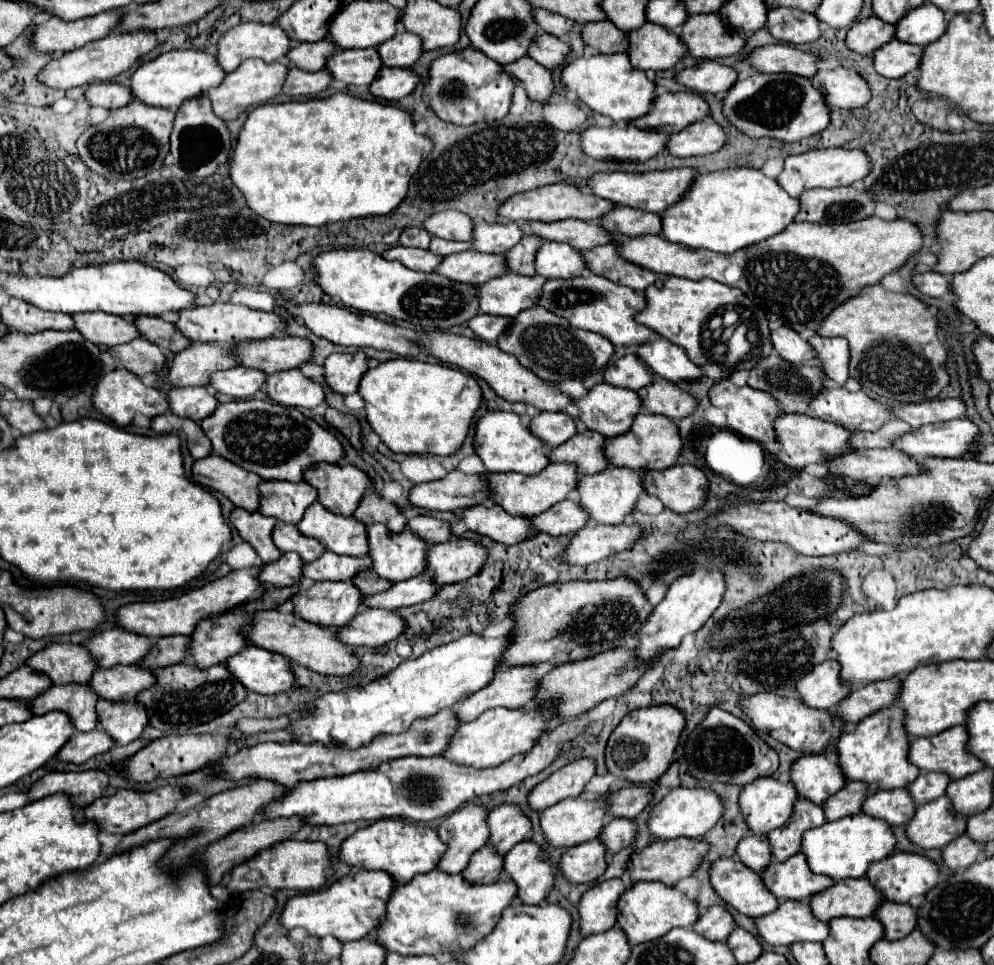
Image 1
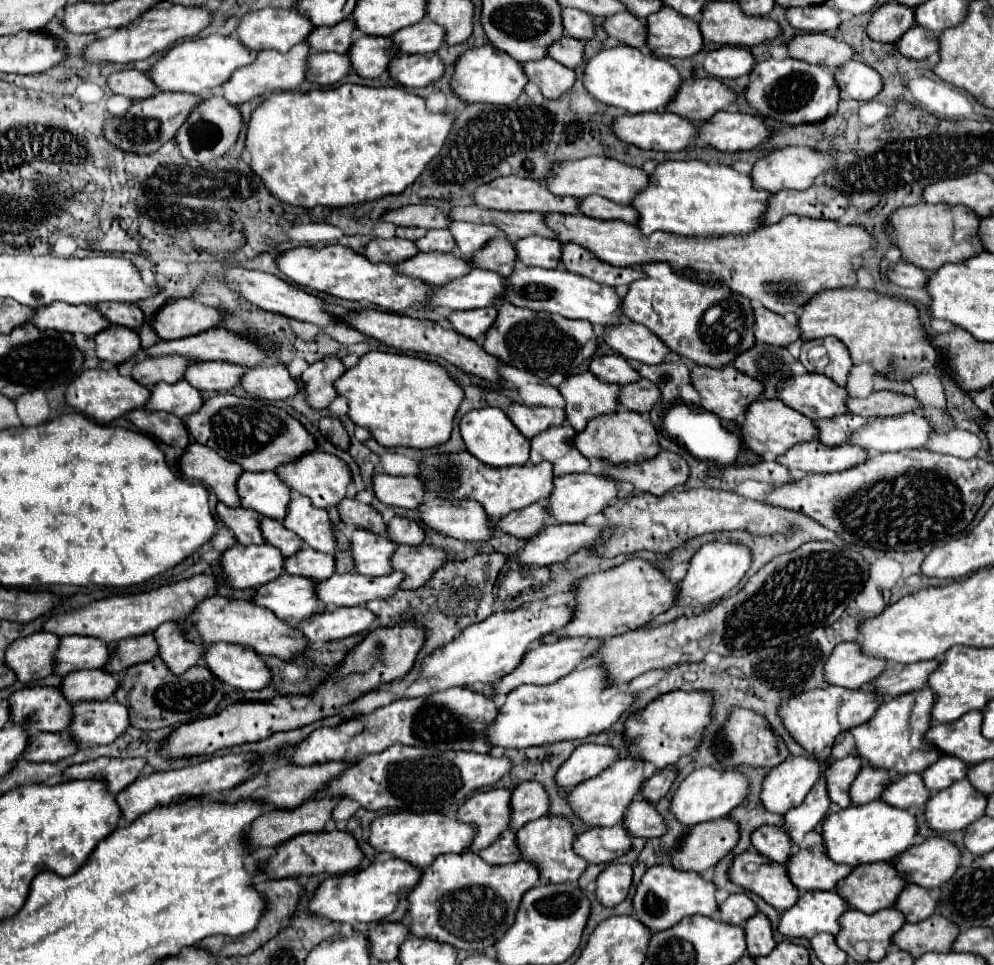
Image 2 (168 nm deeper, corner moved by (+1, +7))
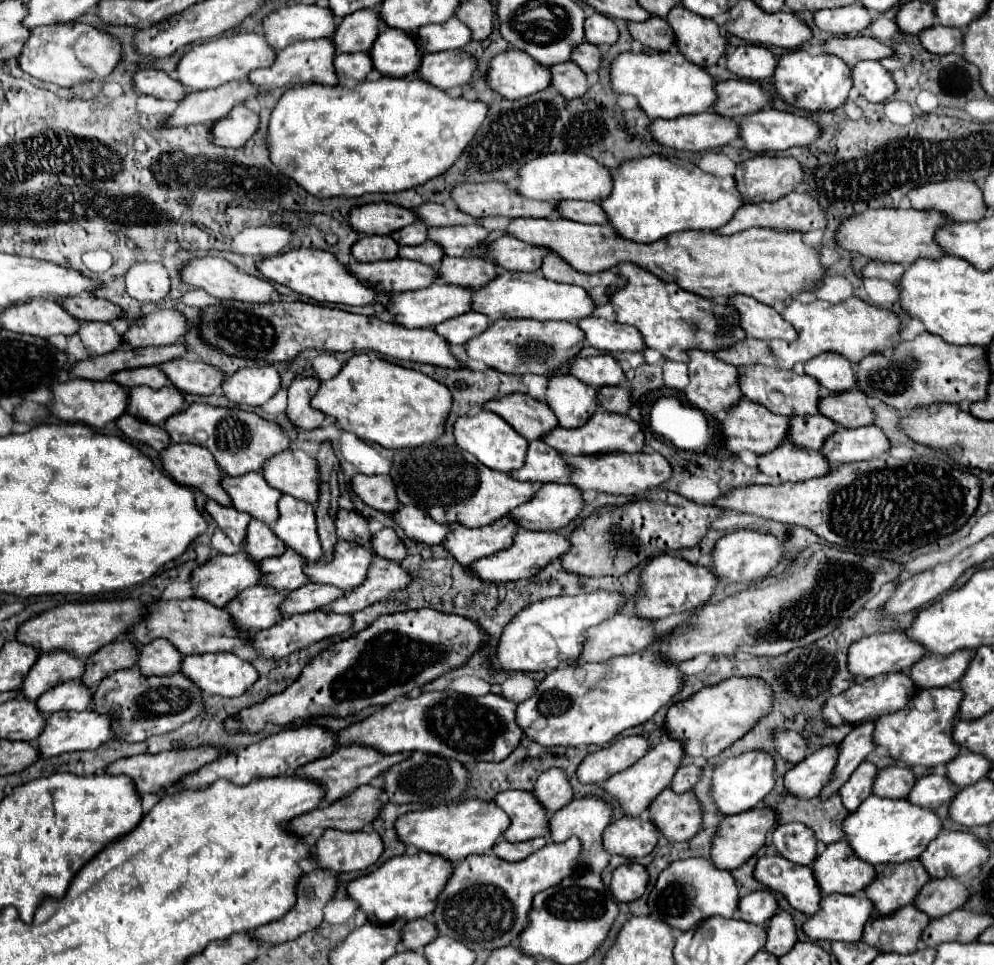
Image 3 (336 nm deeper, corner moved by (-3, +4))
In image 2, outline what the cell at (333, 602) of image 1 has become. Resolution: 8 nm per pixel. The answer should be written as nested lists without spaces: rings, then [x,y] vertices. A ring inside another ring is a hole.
[[[281,573],[281,577],[255,589],[253,603],[271,609],[281,621],[297,625],[325,609],[315,595],[315,585],[311,579]]]

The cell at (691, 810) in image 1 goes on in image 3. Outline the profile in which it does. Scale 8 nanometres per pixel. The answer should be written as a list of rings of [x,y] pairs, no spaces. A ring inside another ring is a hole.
[[[747,752],[733,758],[727,758],[713,770],[711,778],[711,798],[717,810],[725,816],[739,814],[749,808],[755,808],[775,786],[775,768],[773,758],[765,752]]]

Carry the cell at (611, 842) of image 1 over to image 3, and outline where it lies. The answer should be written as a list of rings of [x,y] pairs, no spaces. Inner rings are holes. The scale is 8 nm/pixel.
[[[665,788],[649,806],[649,820],[657,832],[669,840],[683,842],[697,834],[701,826],[701,808],[693,792],[675,794]]]

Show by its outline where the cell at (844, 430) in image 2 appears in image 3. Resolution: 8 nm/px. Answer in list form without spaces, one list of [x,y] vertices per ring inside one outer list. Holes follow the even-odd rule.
[[[823,414],[815,416],[793,416],[791,418],[791,432],[789,440],[807,450],[819,450],[821,444],[837,430],[833,420],[827,420]]]

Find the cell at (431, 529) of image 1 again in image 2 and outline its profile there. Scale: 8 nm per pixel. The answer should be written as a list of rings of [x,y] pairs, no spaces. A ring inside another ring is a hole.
[[[393,517],[387,523],[387,539],[395,545],[421,545],[423,543],[423,527],[415,521],[409,521],[405,517]]]

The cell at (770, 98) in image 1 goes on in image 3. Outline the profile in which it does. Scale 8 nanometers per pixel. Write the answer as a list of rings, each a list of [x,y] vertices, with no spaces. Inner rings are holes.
[[[805,50],[799,52],[789,52],[783,54],[777,62],[775,74],[773,74],[773,84],[777,96],[793,106],[801,108],[807,112],[819,112],[819,110],[837,110],[845,104],[847,94],[853,86],[851,82],[851,68],[847,68],[841,58],[821,54],[821,56],[811,56]]]

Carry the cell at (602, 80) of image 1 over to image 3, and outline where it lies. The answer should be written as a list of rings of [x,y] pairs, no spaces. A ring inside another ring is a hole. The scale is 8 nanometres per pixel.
[[[623,52],[611,62],[611,88],[617,94],[631,94],[649,118],[677,118],[683,114],[707,112],[715,102],[715,80],[699,66],[685,60],[679,52],[633,54]]]

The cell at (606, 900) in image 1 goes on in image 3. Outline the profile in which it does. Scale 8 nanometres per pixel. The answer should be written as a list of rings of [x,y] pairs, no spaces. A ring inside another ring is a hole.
[[[627,862],[613,872],[609,890],[617,902],[631,902],[643,896],[647,880],[649,880],[649,874],[641,864]]]

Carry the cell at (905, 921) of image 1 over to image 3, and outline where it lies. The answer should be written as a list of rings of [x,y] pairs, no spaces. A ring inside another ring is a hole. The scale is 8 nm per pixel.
[[[943,878],[925,884],[913,904],[933,920],[961,908],[961,904],[965,904],[965,896],[967,888],[961,882],[955,878]]]

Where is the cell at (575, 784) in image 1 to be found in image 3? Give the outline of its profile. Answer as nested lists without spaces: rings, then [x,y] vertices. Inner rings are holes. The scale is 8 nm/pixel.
[[[629,736],[615,744],[591,752],[577,768],[577,780],[583,784],[603,782],[609,776],[629,768],[649,750],[649,742],[643,736]]]

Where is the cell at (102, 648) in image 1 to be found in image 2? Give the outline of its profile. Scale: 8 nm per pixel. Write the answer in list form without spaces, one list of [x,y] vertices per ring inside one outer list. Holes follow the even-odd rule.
[[[69,635],[61,637],[61,645],[55,653],[53,675],[65,677],[73,669],[101,669],[109,659],[107,643],[95,637]]]

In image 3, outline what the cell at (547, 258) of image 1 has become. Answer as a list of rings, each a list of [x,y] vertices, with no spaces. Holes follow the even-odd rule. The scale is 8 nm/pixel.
[[[503,236],[489,246],[491,256],[495,262],[513,272],[537,272],[545,256],[549,254],[547,248],[537,248],[533,244],[525,244],[523,240],[515,240],[515,236]]]

